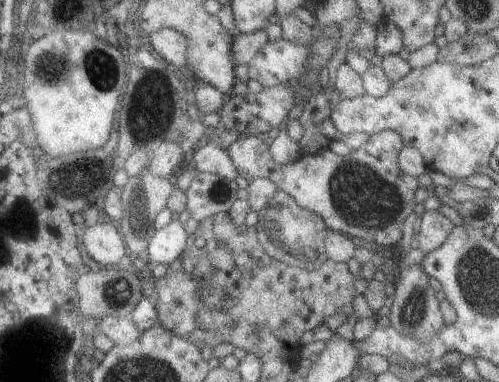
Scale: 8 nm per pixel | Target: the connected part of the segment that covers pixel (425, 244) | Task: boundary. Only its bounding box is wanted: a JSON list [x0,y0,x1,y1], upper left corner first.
[413,210,454,254]

